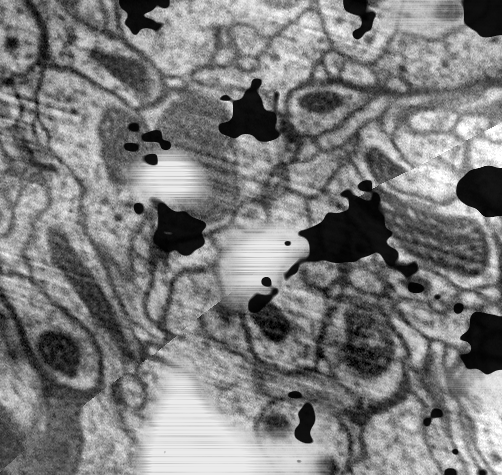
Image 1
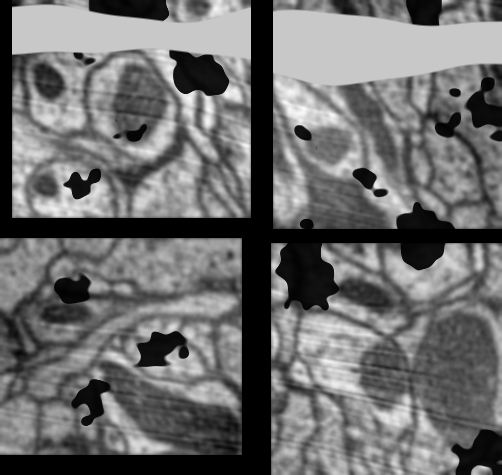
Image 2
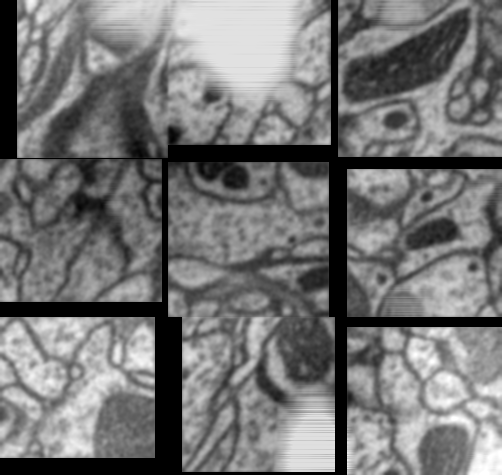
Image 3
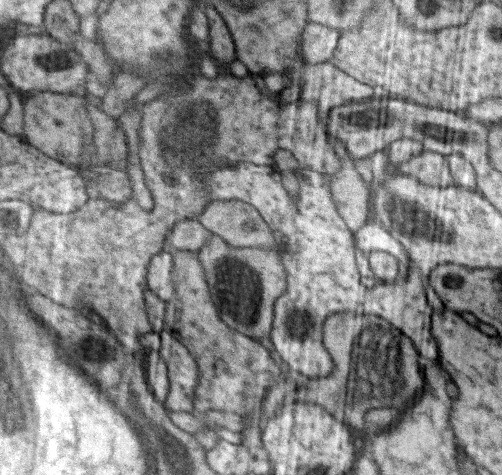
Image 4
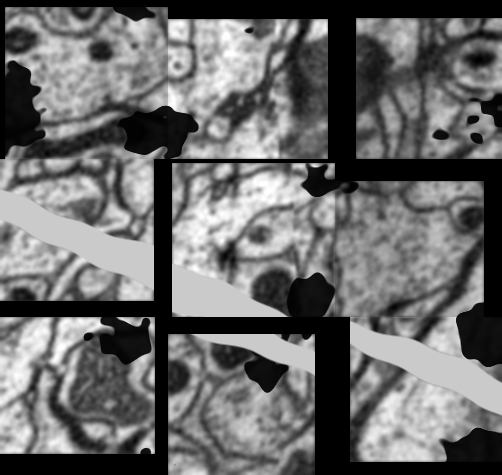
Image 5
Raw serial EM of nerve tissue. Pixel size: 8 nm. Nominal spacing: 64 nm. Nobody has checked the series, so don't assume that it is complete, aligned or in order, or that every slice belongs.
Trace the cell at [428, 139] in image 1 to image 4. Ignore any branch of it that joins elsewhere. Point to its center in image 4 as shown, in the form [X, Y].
[430, 169]

